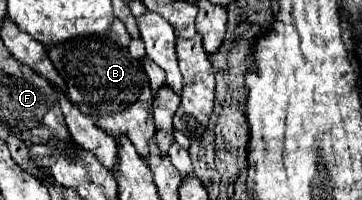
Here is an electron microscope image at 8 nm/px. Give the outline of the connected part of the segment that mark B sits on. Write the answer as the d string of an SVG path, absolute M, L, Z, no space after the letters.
M87 34L81 38L73 38L69 42L57 44L53 48L47 50L55 70L61 74L61 78L65 80L67 86L67 96L69 100L85 114L89 114L93 118L93 122L103 128L105 132L109 132L111 136L121 136L125 134L133 146L137 148L141 158L147 158L149 154L149 138L155 136L155 126L153 126L153 116L151 116L151 102L153 102L153 92L149 88L149 80L147 74L141 66L139 60L131 58L129 50L123 46L117 46L117 42L113 42L107 34Z

